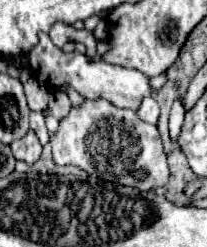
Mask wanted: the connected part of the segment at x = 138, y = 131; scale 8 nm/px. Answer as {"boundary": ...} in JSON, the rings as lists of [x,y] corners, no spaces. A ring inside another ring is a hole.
{"boundary":[[[85,100],[81,106],[71,106],[71,112],[59,122],[57,132],[49,140],[55,164],[77,166],[89,176],[99,176],[107,182],[149,192],[151,188],[165,186],[169,180],[167,156],[157,126],[137,118],[137,112],[117,108],[111,102]]]}

